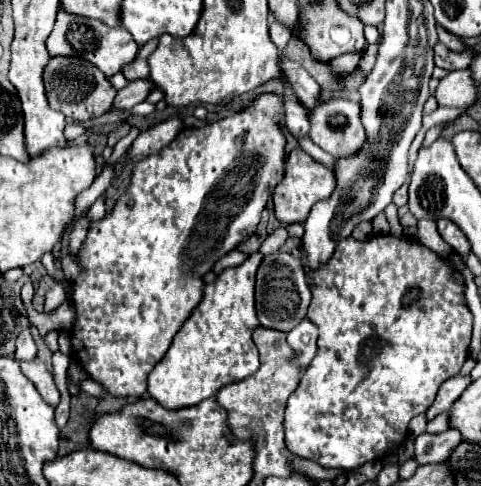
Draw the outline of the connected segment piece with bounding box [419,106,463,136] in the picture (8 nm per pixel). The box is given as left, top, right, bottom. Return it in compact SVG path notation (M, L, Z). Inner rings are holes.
M439 106L433 114L425 114L423 116L423 126L419 130L421 136L425 136L425 132L431 128L431 126L439 126L443 122L449 122L453 118L457 118L463 110L457 110L457 108L445 108L445 106Z

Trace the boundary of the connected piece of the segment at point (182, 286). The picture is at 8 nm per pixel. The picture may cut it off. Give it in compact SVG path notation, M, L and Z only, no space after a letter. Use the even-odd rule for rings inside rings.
M271 92L271 94L255 96L255 100L247 108L243 108L227 118L211 122L203 128L189 128L189 130L185 130L185 134L181 130L175 136L175 140L163 148L163 152L147 156L133 166L133 178L131 178L129 190L117 200L113 212L107 214L101 222L95 222L89 226L87 240L83 242L83 246L79 250L83 274L73 282L73 308L77 312L77 320L71 330L71 344L73 344L73 358L81 360L81 364L91 374L91 378L95 382L103 384L111 394L115 394L115 396L143 396L145 394L147 374L165 356L165 352L171 346L173 336L179 332L179 328L183 326L183 322L187 320L187 316L191 314L195 304L199 304L199 300L203 296L203 280L201 278L213 268L213 264L221 256L225 256L229 250L233 250L239 242L247 240L255 232L261 212L267 206L267 200L269 200L273 188L285 176L285 144L287 144L287 140L285 140L285 130L281 126L283 116L285 116L285 98Z

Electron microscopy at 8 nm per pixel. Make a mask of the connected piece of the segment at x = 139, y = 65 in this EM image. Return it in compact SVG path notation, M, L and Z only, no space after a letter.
M149 40L147 44L143 44L135 56L133 62L129 62L127 66L123 66L123 76L127 80L141 80L141 78L149 78L149 66L147 66L147 58L149 54L157 48L157 40Z

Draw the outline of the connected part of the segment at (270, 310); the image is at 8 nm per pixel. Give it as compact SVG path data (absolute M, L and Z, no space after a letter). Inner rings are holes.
M275 252L275 254L265 256L257 270L255 298L257 298L257 316L259 316L261 326L275 328L281 332L293 330L297 322L305 318L309 302L311 302L311 290L307 286L301 258L289 252Z

